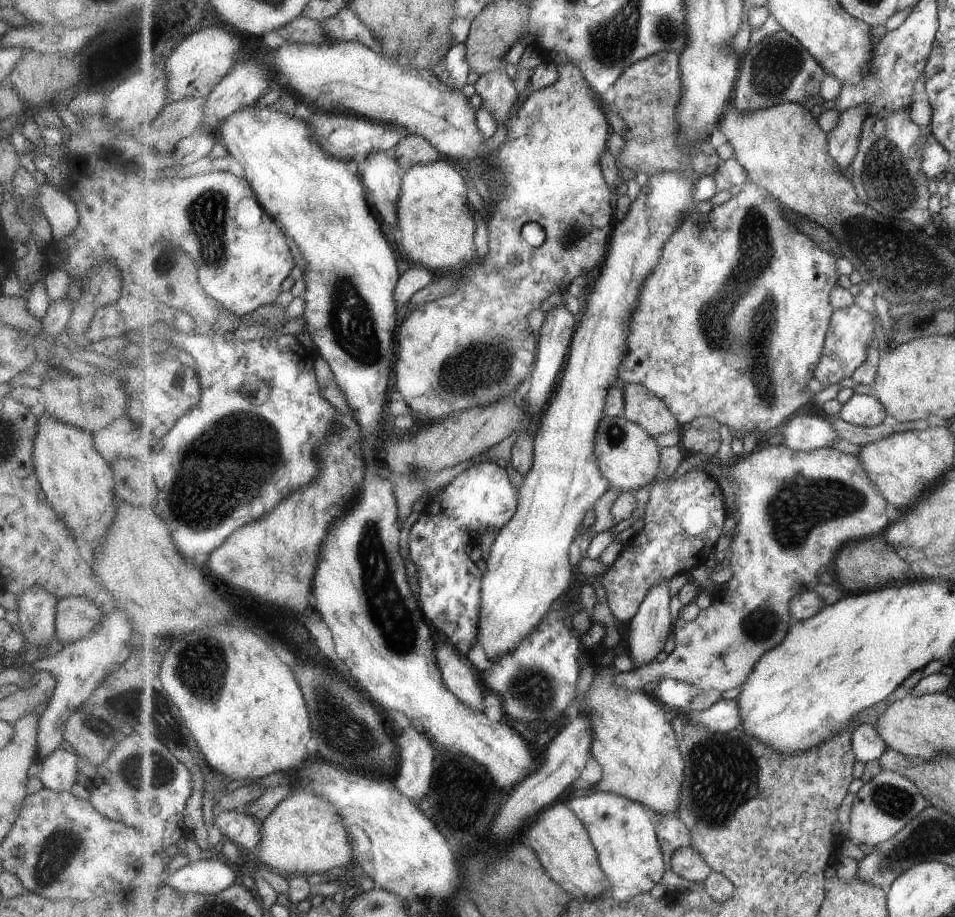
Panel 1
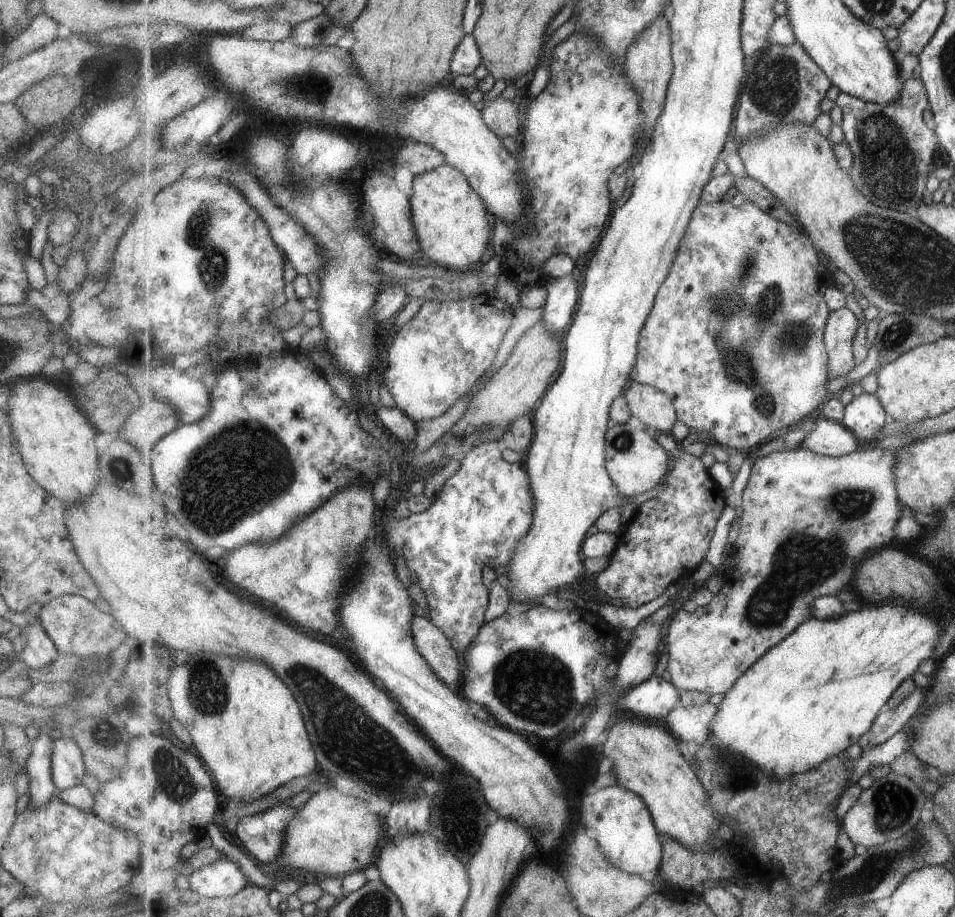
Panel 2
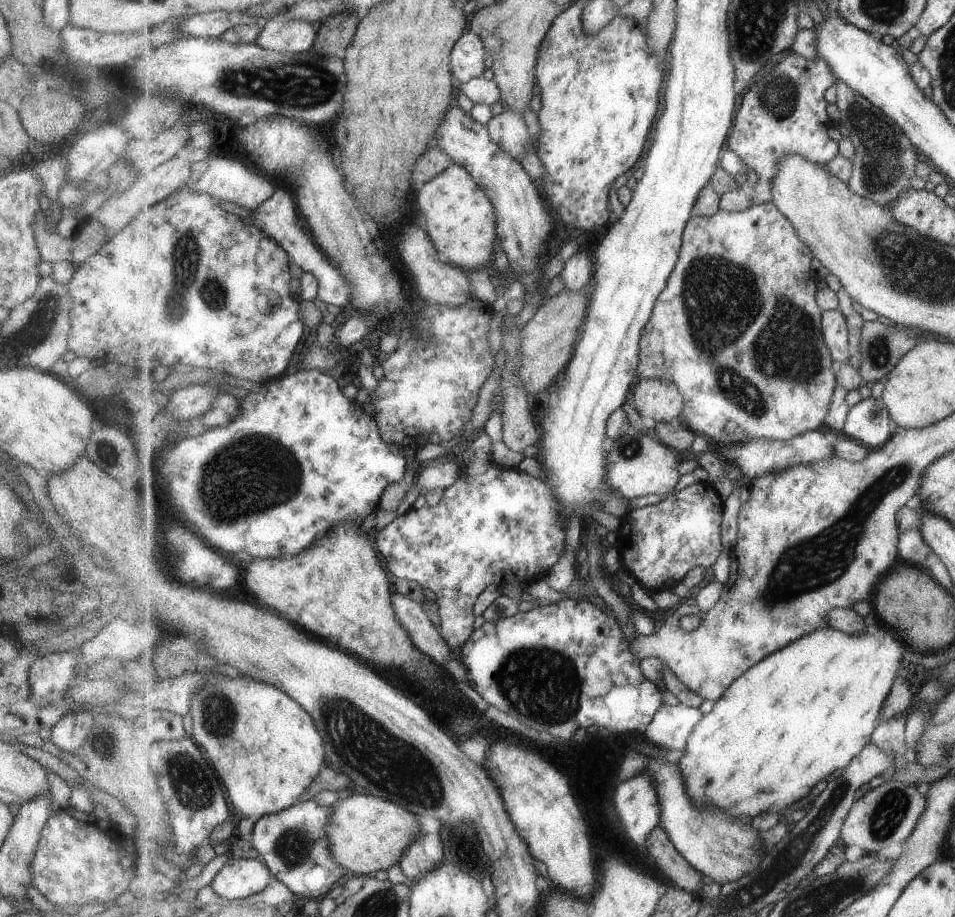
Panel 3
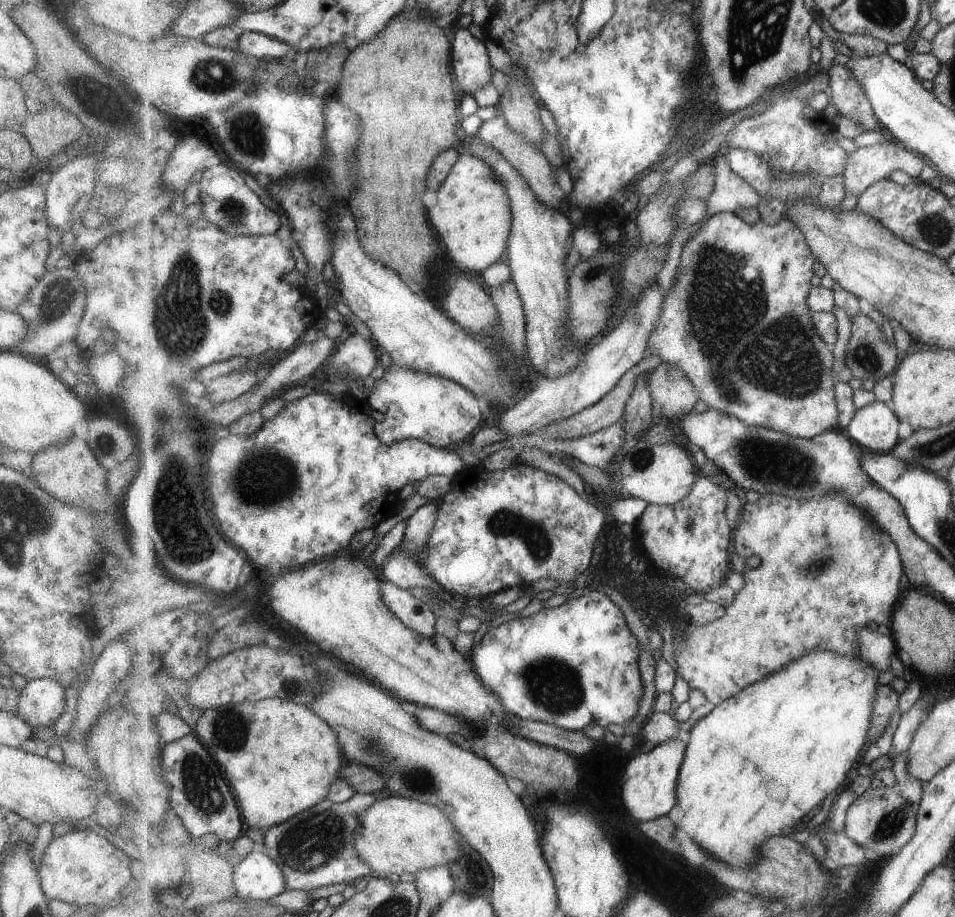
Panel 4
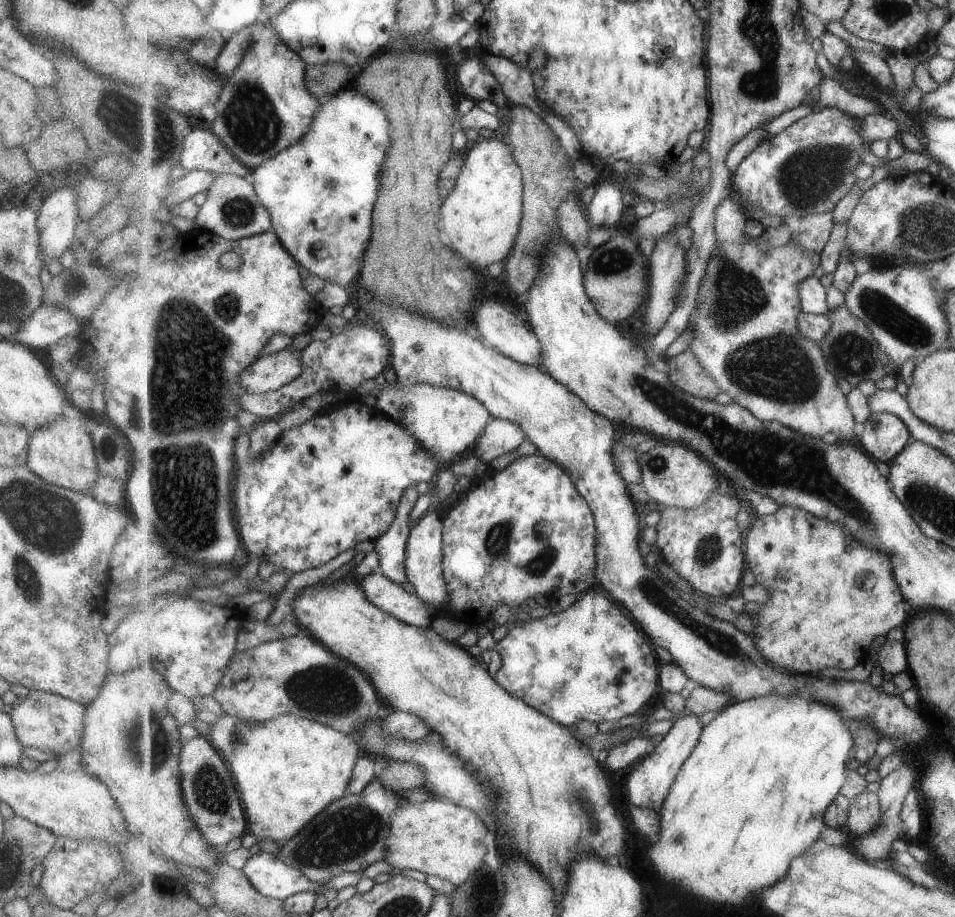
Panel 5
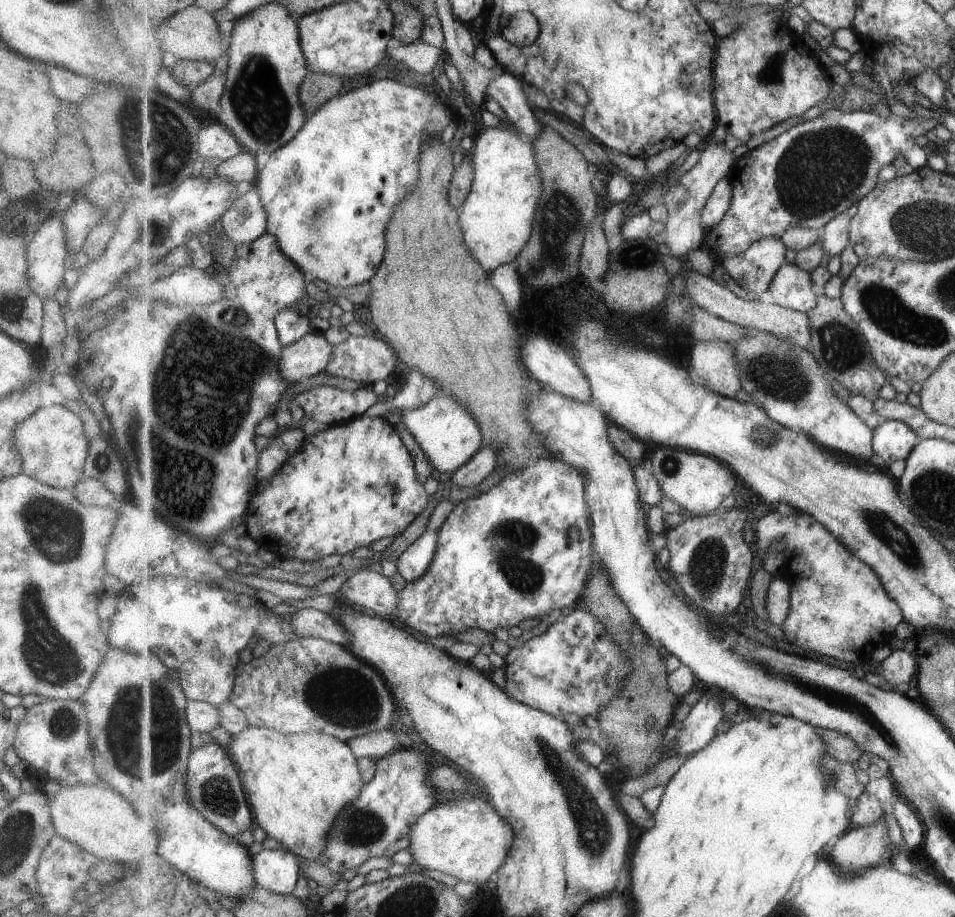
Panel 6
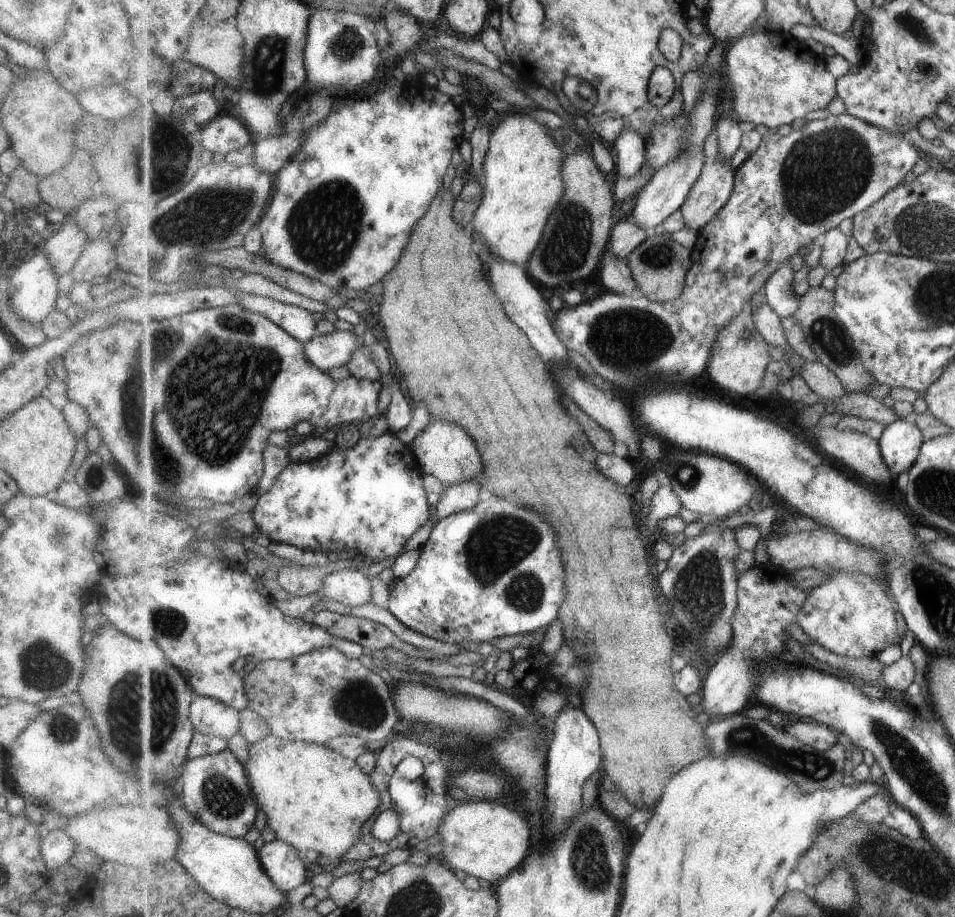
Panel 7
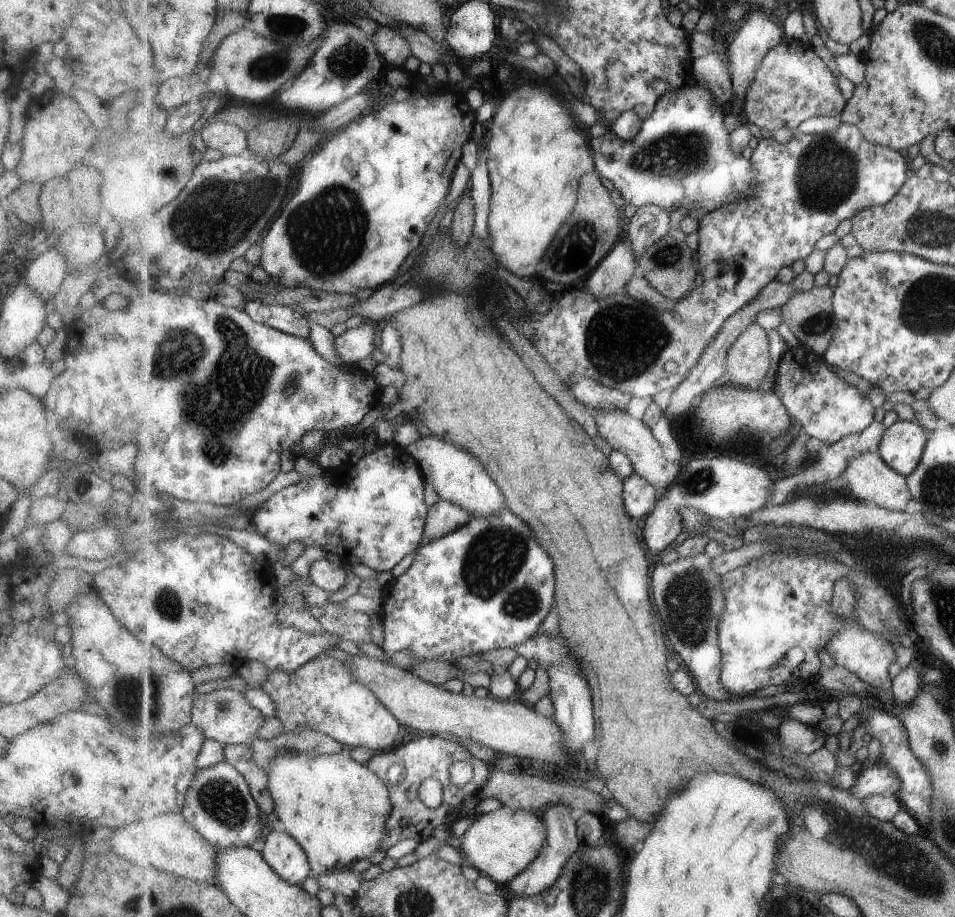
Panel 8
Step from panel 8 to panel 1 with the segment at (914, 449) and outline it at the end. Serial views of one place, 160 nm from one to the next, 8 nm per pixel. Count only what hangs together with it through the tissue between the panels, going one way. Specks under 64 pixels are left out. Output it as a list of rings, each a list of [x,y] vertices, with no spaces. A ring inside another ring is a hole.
[[[855,393],[855,396],[842,406],[839,418],[860,427],[874,427],[887,418],[887,413],[886,406],[873,394]]]

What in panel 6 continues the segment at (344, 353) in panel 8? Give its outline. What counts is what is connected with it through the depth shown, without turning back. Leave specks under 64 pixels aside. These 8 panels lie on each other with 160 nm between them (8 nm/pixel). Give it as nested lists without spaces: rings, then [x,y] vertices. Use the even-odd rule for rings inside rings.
[[[322,332],[306,334],[301,340],[285,346],[281,364],[284,379],[293,383],[321,374],[334,360],[335,347]]]

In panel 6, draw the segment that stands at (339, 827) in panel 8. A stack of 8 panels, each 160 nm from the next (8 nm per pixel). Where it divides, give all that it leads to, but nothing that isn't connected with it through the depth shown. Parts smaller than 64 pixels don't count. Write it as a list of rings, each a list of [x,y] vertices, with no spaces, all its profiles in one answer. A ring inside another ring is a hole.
[[[249,726],[234,739],[227,750],[235,764],[241,768],[242,783],[251,810],[255,810],[255,822],[297,856],[319,862],[323,848],[329,844],[331,829],[337,817],[343,814],[361,794],[367,782],[362,777],[358,758],[348,742],[325,733],[285,734],[267,727]]]

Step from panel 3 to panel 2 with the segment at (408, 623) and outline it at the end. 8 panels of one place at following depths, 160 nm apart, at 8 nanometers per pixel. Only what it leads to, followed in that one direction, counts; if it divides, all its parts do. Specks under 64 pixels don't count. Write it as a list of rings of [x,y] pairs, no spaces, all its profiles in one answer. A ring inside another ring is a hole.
[[[419,613],[417,618],[411,622],[411,630],[415,634],[416,647],[419,648],[419,652],[423,654],[423,658],[429,662],[435,673],[449,687],[460,691],[458,684],[464,682],[464,679],[461,679],[461,660],[445,632],[422,613]]]

